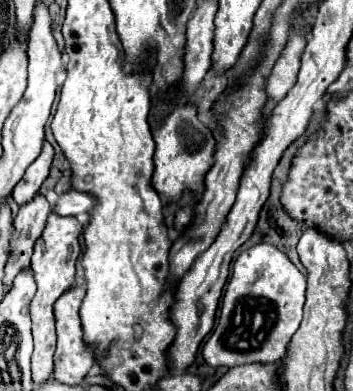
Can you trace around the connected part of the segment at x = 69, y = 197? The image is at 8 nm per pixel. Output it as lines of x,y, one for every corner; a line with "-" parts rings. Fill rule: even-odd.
69,190
59,196
59,200
53,206
53,212
59,216
79,216
89,212
95,206
95,198
77,190

